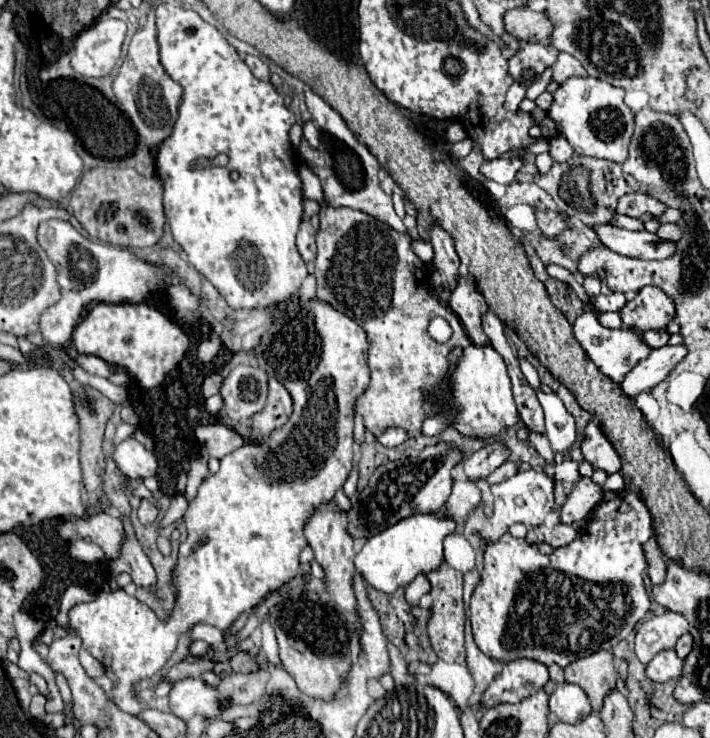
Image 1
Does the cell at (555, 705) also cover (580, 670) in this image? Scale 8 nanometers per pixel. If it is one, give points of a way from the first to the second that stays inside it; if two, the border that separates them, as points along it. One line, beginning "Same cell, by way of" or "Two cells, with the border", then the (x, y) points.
Two cells, with the border (565, 682), (577, 684), (584, 690), (585, 695), (588, 695), (590, 699), (594, 712)

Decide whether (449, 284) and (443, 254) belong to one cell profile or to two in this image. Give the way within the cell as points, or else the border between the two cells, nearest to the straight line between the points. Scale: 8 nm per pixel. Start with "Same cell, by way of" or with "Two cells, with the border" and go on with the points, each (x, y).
Same cell, by way of (448, 269)

